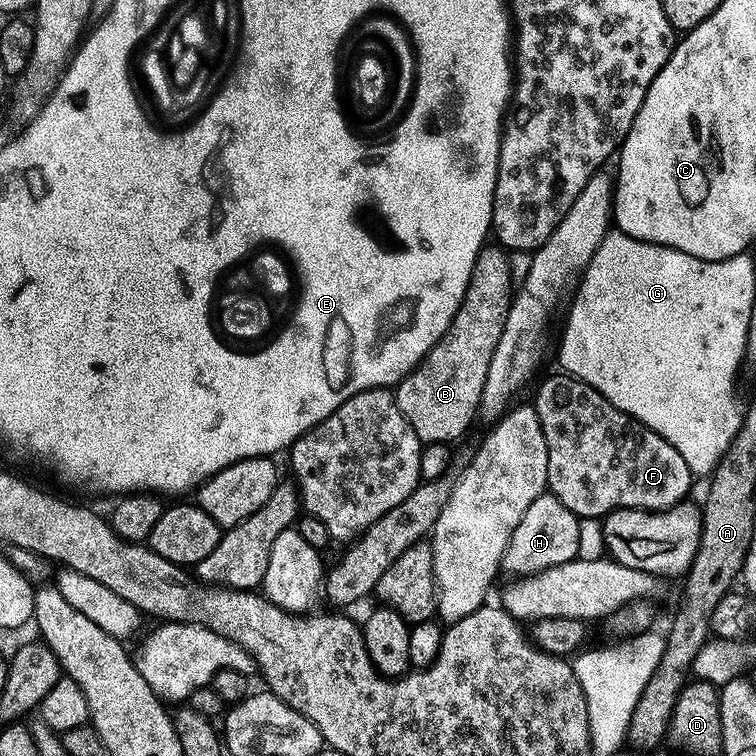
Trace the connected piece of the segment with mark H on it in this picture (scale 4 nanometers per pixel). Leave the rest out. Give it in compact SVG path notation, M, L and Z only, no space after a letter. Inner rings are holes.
M551 494L538 496L523 514L505 548L503 571L513 572L512 576L516 578L530 577L536 572L546 571L547 568L577 559L581 555L580 524L581 517L566 510L566 506L558 502L558 498Z

